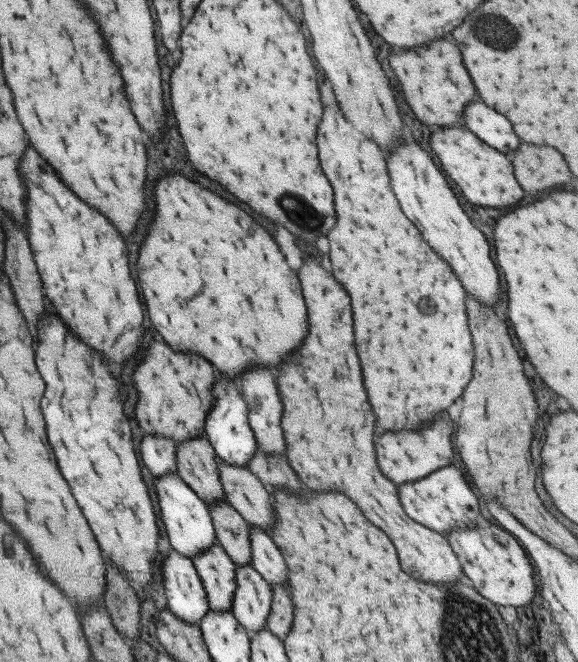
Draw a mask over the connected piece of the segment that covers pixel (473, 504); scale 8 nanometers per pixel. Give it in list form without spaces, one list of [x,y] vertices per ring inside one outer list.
[[[445,466],[438,468],[432,474],[415,480],[398,485],[399,499],[406,514],[412,520],[419,522],[442,535],[450,532],[453,528],[475,528],[479,526],[481,518],[480,502],[478,496],[468,485],[466,477],[456,466]]]

